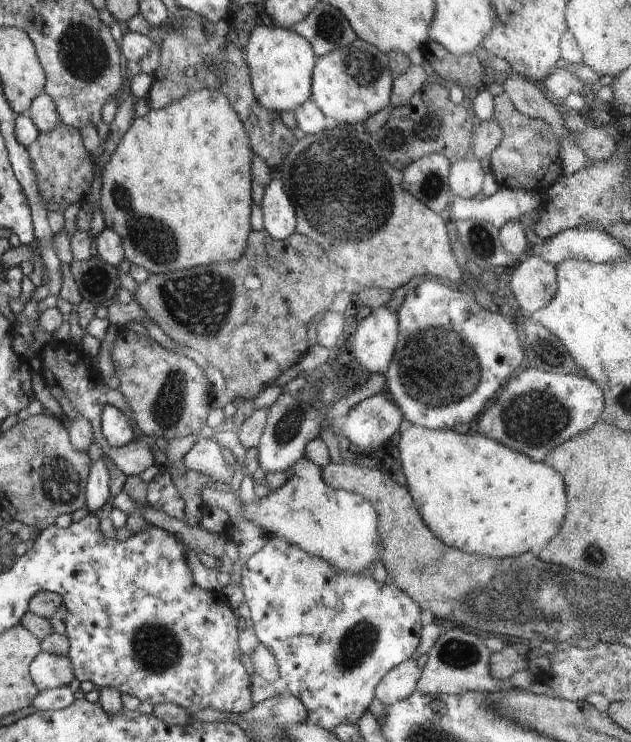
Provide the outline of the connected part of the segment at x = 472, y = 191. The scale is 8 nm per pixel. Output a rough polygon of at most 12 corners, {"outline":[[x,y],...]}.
{"outline":[[460,158],[450,164],[448,186],[456,198],[479,197],[481,163]]}

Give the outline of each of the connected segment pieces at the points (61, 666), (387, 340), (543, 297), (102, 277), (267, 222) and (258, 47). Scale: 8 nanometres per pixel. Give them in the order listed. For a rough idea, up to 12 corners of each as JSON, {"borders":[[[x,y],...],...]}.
{"borders":[[[44,651],[29,673],[40,691],[75,678],[68,655]],[[389,304],[360,316],[352,354],[384,374],[400,334]],[[535,255],[520,260],[508,285],[524,318],[547,307],[556,266]],[[100,257],[70,265],[82,300],[103,306],[120,288]],[[280,180],[266,186],[260,202],[264,229],[285,240],[297,217]],[[256,24],[243,51],[264,109],[311,99],[316,56],[292,28]]]}

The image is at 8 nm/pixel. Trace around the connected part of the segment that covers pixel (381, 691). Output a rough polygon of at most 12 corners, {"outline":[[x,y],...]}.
{"outline":[[410,657],[389,670],[376,685],[385,705],[408,698],[421,668]]}

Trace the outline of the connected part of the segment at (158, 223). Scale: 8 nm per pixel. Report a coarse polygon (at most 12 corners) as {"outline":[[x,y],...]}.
{"outline":[[220,90],[132,121],[99,206],[132,265],[239,260],[250,148]]}

